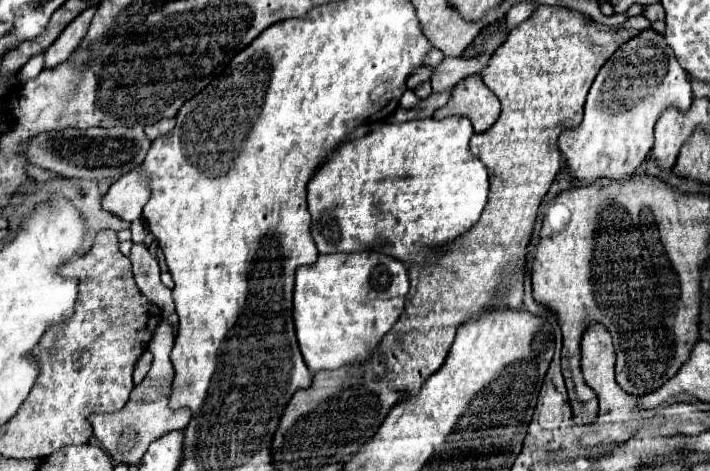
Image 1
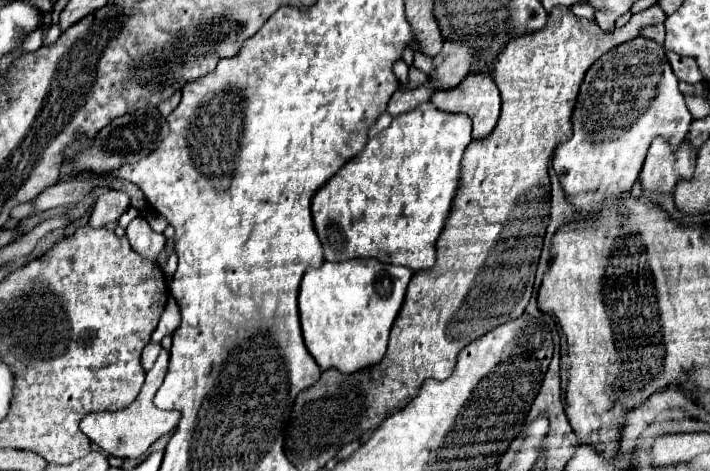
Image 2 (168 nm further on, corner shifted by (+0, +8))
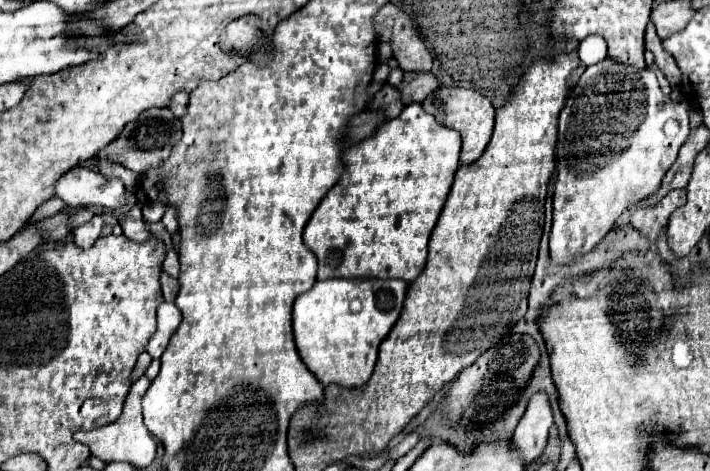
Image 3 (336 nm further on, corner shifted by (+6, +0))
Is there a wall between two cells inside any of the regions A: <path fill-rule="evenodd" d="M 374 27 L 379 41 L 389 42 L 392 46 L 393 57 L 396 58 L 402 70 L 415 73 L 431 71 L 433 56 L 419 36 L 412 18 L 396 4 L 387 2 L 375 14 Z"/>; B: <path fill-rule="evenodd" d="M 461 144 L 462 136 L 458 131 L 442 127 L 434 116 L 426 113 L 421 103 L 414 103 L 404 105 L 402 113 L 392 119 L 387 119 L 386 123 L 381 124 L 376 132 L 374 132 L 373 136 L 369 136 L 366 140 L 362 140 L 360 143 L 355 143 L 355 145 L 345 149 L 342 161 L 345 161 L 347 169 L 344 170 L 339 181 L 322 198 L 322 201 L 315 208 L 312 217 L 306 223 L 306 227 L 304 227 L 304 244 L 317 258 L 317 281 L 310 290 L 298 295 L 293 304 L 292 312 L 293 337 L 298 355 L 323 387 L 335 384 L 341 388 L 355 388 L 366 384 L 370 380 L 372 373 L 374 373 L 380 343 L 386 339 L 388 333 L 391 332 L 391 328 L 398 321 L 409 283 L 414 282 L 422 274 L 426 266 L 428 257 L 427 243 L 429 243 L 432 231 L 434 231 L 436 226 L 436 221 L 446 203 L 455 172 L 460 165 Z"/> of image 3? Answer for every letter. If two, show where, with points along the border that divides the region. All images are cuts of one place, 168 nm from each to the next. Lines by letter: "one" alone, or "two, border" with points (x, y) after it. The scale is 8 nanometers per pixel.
A: one
B: two, border (317, 280), (330, 277), (356, 278), (369, 276), (398, 278), (408, 283)

